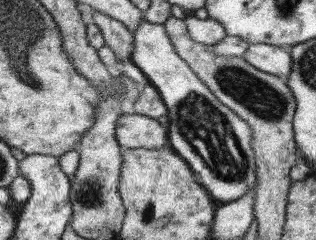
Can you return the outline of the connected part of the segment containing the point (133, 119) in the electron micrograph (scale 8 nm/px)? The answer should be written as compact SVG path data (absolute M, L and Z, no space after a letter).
M135 113L121 114L116 120L114 135L120 147L155 150L165 144L166 129L155 118Z

